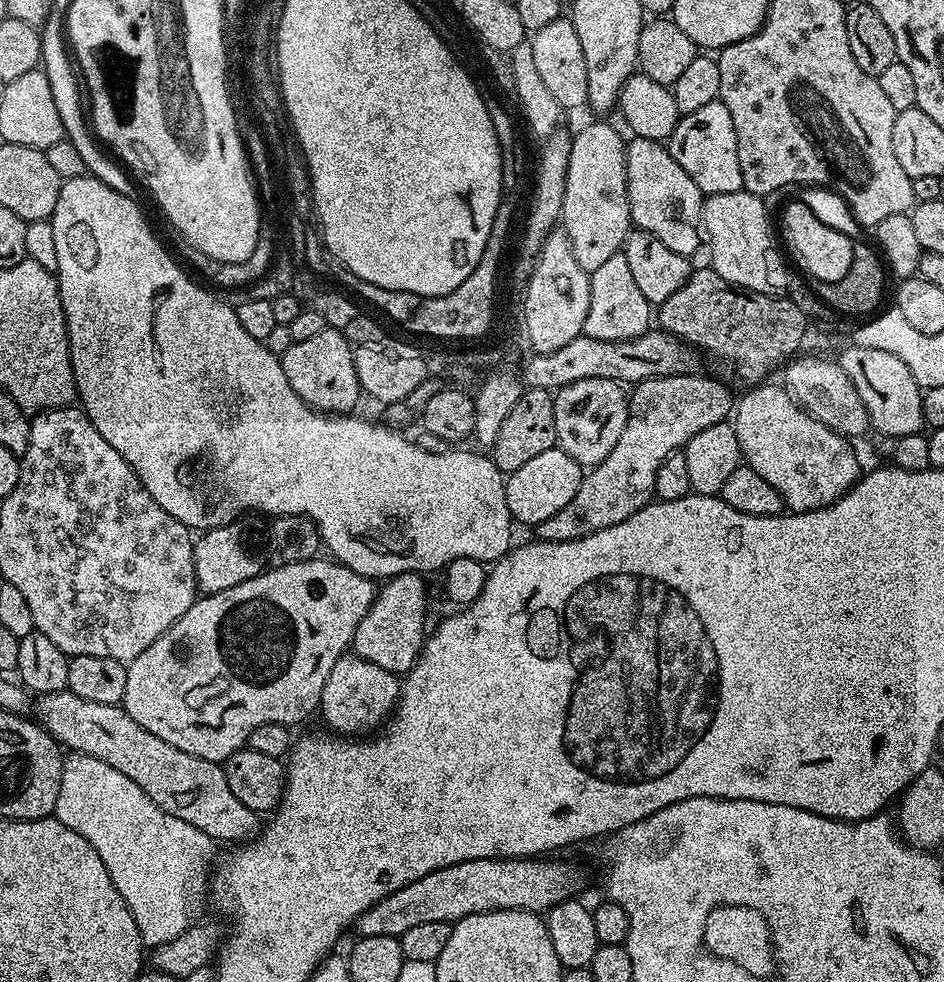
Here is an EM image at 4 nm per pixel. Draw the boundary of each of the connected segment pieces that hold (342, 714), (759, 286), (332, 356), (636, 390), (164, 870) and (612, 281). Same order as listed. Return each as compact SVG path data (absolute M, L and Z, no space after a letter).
M355 654L342 655L338 658L338 662L334 662L330 678L326 678L326 686L322 686L319 715L324 715L325 722L329 724L325 725L336 734L356 734L352 732L364 732L367 728L379 729L391 717L400 700L401 683L401 677L395 672L382 670L382 666L374 666Z
M743 190L730 194L714 194L704 201L703 231L706 244L712 247L710 267L726 282L746 292L767 296L787 293L788 272L784 269L781 249L772 248L774 224L768 221L768 208L763 199Z
M327 326L307 342L293 342L285 353L279 355L280 365L286 374L286 382L294 386L294 394L311 408L329 414L348 414L362 400L360 383L352 353L354 348L344 337L343 331Z
M701 374L687 376L654 376L631 389L626 426L601 464L589 467L578 486L578 494L546 522L535 525L538 540L577 540L586 534L606 530L630 514L642 510L653 499L654 478L658 466L667 456L683 449L706 426L723 424L733 415L734 395L720 380Z
M81 752L64 756L54 816L67 828L74 830L74 834L82 834L82 838L86 838L86 842L98 850L98 858L102 858L102 866L106 866L106 874L110 874L110 882L114 882L114 890L122 894L122 902L126 902L145 945L165 944L192 927L199 917L196 915L204 908L204 896L206 900L210 888L208 871L212 868L217 841L190 826L190 822L182 822L182 818L166 814L166 810L159 808L142 790L142 786L138 786L138 782L130 782L130 778L114 770L114 766L106 766L106 762Z
M623 251L614 253L603 266L598 266L598 270L590 273L590 310L584 323L583 335L599 340L629 340L649 331L651 324L648 323L651 320L653 323L653 305L648 303L646 294L642 294L642 290L638 290L638 286L634 282L634 273L631 272Z

